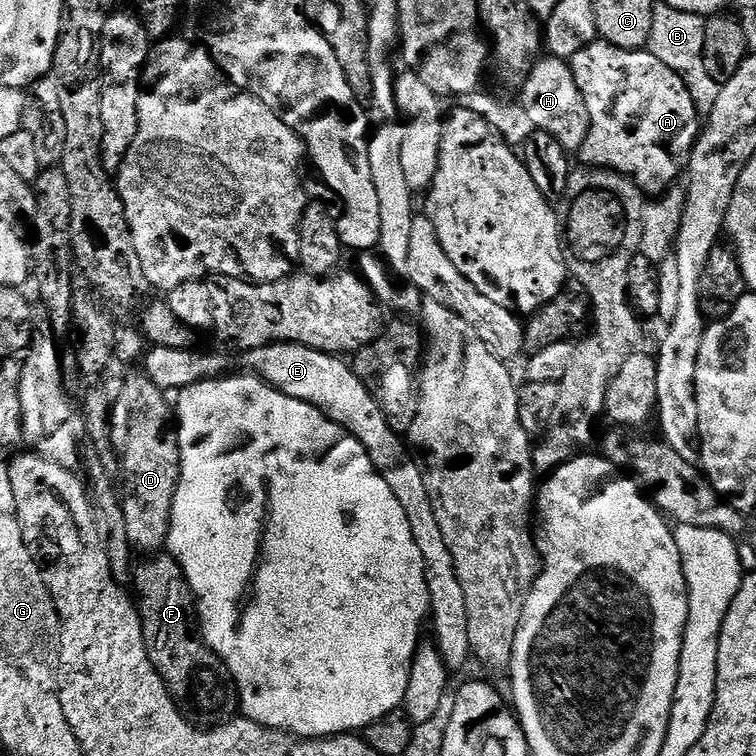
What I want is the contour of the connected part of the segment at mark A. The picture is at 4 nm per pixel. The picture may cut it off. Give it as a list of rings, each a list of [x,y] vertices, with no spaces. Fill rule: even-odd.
[[[603,42],[578,50],[570,63],[574,82],[578,82],[578,90],[582,90],[592,123],[588,127],[586,142],[579,150],[579,159],[584,159],[581,161],[585,165],[608,168],[611,172],[628,176],[649,197],[655,198],[667,192],[687,169],[688,159],[702,127],[701,117],[694,106],[694,98],[690,98],[690,90],[686,90],[682,78],[678,78],[678,74],[674,74],[670,66],[658,62],[652,52],[626,50]]]

